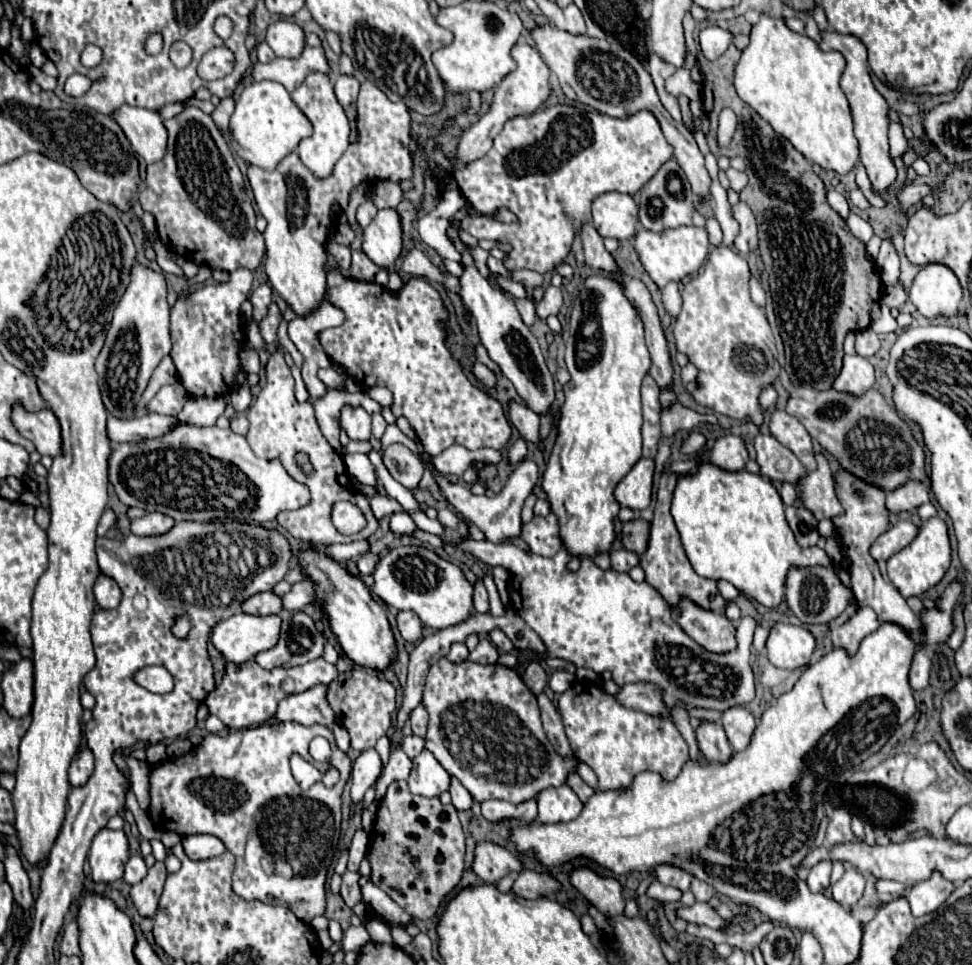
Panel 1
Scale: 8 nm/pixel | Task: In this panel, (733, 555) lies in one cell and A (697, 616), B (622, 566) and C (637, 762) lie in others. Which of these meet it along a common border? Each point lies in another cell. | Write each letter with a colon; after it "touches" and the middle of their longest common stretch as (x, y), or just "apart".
A: apart
B: apart
C: apart

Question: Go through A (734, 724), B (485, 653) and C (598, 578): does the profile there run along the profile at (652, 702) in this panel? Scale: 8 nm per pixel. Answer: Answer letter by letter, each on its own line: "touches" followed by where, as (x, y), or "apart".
A: apart
B: apart
C: touches (648, 682)

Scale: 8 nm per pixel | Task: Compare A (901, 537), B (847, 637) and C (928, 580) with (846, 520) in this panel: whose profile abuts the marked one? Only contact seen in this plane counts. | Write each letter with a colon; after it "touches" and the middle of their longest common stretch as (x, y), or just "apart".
A: touches (875, 540)
B: touches (873, 610)
C: touches (896, 588)

